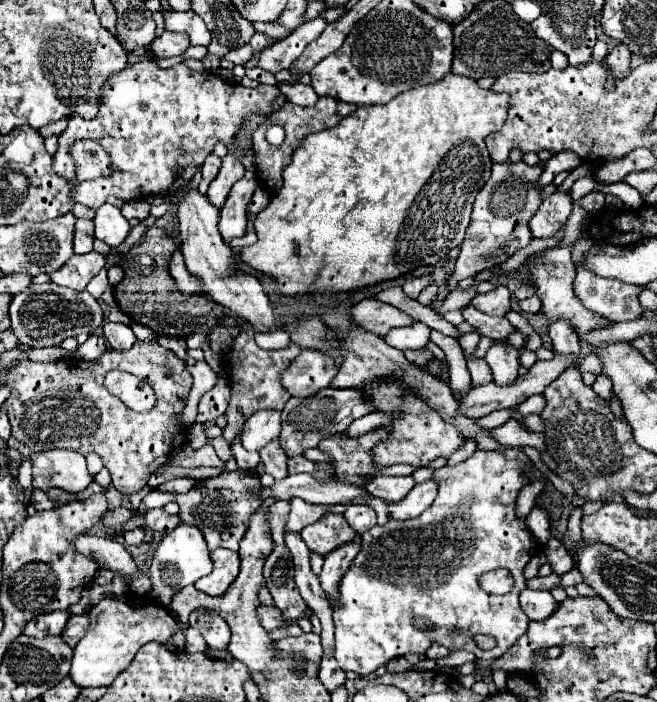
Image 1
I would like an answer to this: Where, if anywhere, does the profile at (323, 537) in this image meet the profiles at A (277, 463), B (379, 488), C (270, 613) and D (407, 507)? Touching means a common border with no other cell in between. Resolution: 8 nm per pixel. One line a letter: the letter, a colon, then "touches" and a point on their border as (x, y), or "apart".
A: apart
B: apart
C: apart
D: apart

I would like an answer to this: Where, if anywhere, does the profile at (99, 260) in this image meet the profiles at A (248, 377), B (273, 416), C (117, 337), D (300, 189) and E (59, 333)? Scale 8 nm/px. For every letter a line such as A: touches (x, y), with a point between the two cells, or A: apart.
A: apart
B: apart
C: apart
D: apart
E: touches (67, 286)

